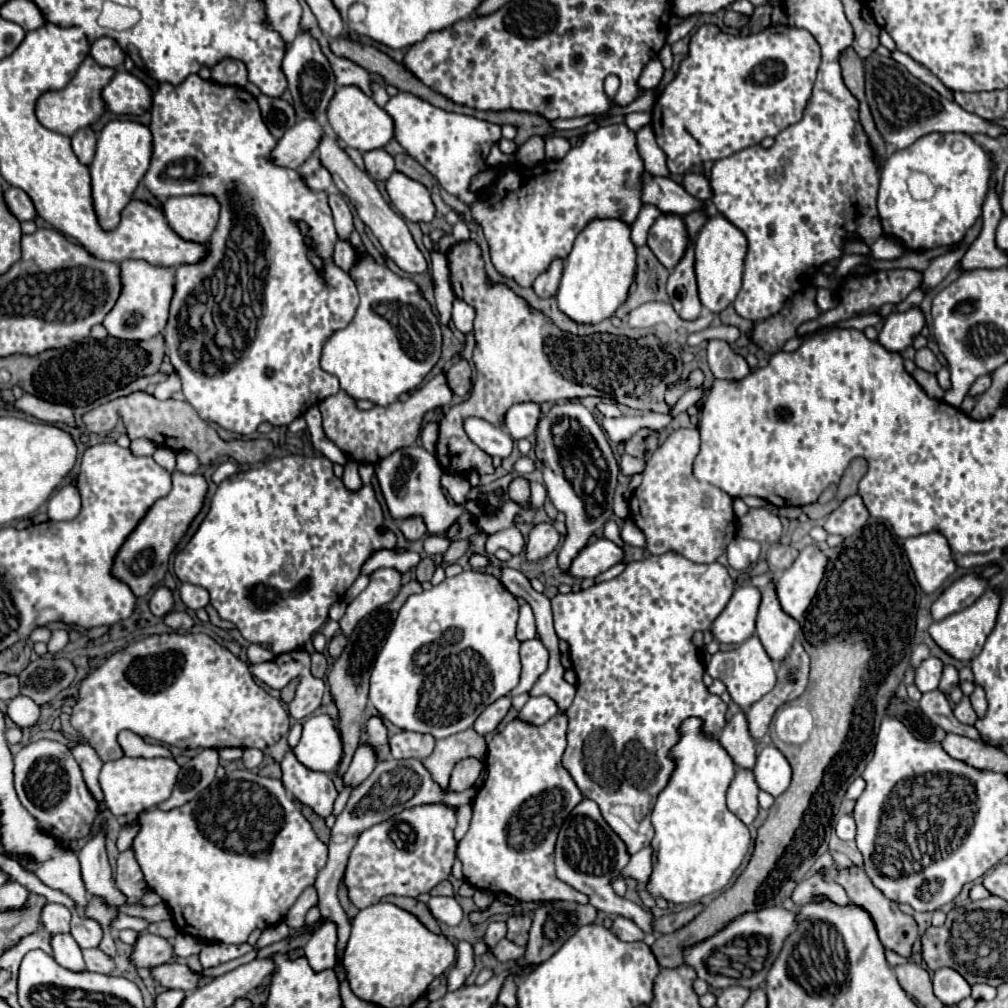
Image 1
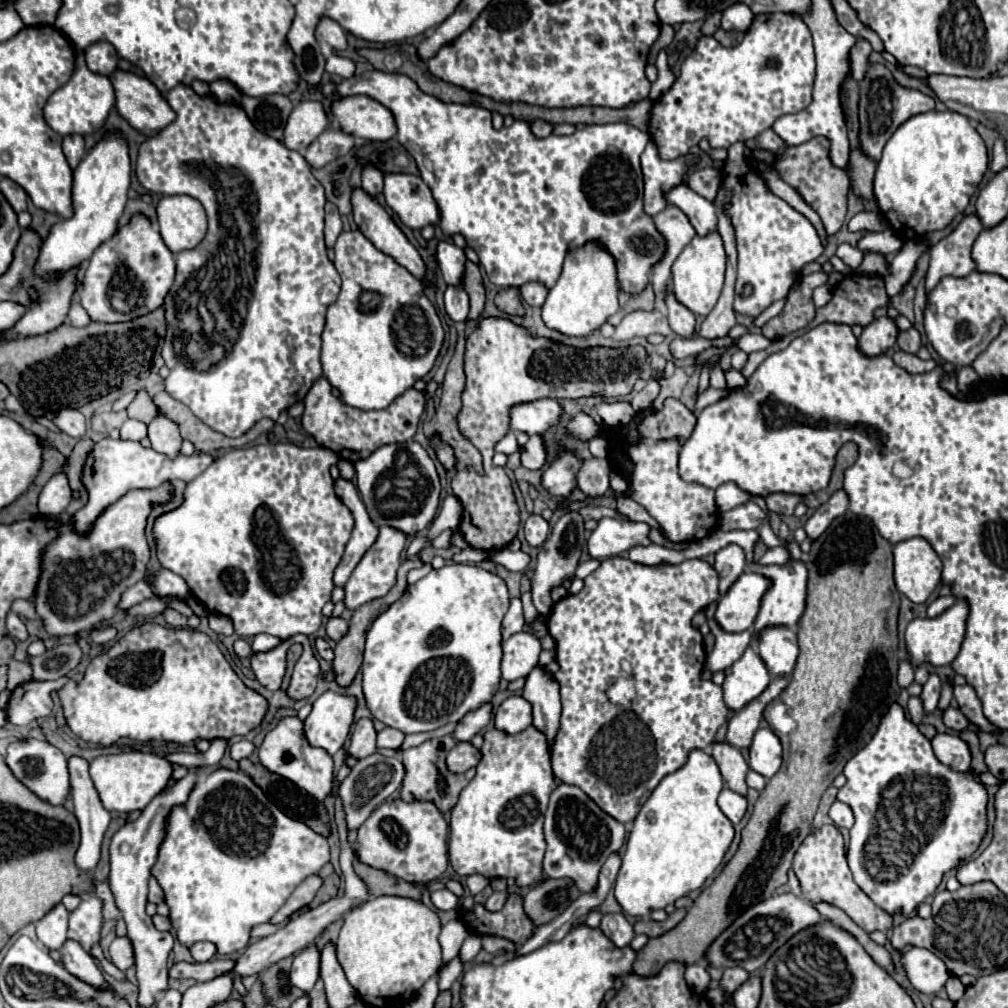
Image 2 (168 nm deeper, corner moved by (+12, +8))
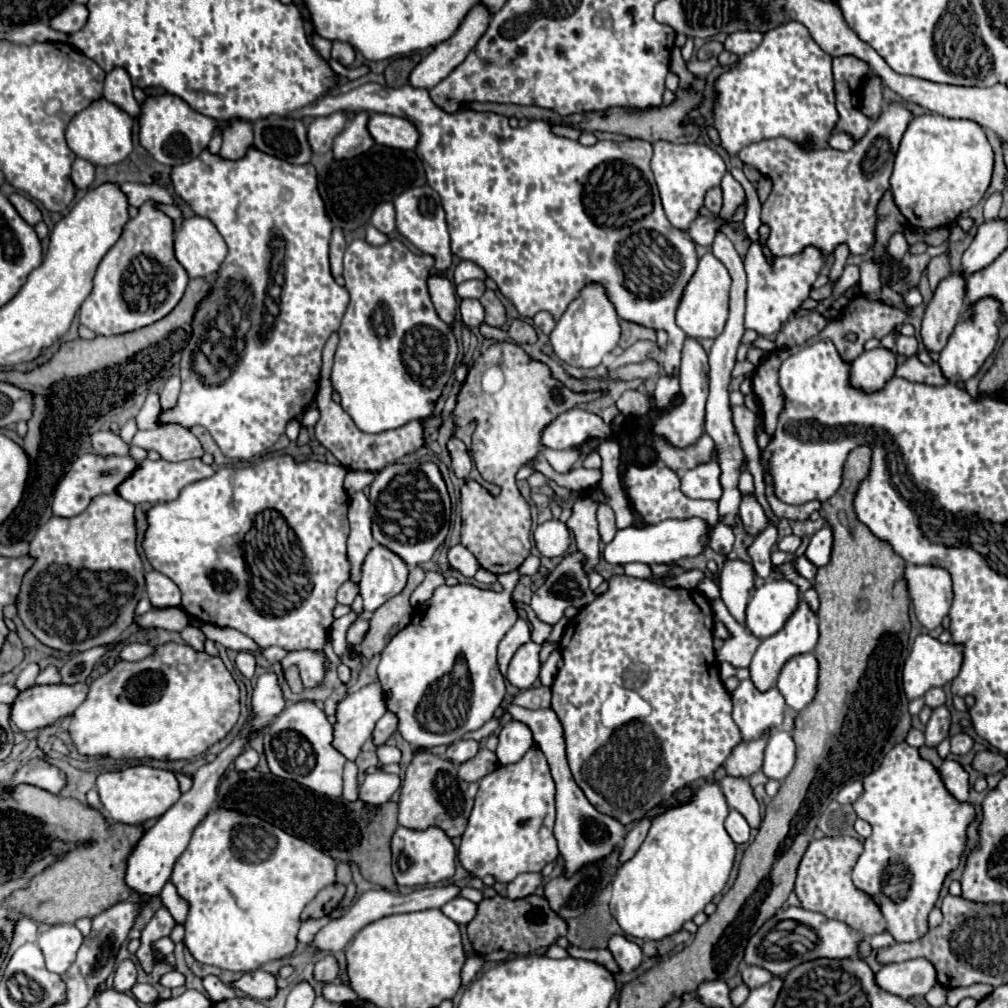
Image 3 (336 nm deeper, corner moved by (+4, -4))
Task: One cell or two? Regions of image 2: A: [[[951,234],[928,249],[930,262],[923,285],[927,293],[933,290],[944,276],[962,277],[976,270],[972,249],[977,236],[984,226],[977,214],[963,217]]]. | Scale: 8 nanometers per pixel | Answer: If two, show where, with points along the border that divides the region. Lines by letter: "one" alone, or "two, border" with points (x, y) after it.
A: one

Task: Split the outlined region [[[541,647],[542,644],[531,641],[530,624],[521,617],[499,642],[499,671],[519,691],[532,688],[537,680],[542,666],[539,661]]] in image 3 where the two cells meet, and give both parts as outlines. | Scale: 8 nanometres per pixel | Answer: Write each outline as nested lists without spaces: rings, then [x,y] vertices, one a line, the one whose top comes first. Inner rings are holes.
[[[518,617],[514,626],[509,629],[509,632],[499,642],[497,663],[503,677],[506,677],[509,662],[511,662],[511,658],[513,658],[517,649],[529,641],[531,641],[530,624]]]
[[[529,641],[520,646],[511,658],[506,681],[518,688],[519,691],[532,688],[533,683],[537,680],[542,666],[539,661],[541,647],[542,644]]]

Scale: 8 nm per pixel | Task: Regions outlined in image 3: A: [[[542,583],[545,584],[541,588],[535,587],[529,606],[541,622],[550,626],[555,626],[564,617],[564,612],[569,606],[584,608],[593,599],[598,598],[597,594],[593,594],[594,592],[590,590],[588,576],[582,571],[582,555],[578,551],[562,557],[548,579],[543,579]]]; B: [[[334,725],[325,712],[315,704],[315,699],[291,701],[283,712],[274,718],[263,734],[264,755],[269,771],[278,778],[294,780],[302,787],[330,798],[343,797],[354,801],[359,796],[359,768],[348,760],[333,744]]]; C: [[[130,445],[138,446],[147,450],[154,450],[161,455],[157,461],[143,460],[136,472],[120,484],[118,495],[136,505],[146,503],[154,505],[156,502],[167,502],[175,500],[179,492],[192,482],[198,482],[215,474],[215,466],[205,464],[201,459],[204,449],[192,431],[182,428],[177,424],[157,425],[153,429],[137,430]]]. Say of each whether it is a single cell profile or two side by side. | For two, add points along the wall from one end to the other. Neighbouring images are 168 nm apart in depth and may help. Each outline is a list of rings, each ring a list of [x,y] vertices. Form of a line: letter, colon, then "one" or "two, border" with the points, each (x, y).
A: one
B: two, border (346, 760), (343, 764), (342, 796)
C: two, border (161, 459), (166, 461), (182, 461), (189, 458), (199, 459)

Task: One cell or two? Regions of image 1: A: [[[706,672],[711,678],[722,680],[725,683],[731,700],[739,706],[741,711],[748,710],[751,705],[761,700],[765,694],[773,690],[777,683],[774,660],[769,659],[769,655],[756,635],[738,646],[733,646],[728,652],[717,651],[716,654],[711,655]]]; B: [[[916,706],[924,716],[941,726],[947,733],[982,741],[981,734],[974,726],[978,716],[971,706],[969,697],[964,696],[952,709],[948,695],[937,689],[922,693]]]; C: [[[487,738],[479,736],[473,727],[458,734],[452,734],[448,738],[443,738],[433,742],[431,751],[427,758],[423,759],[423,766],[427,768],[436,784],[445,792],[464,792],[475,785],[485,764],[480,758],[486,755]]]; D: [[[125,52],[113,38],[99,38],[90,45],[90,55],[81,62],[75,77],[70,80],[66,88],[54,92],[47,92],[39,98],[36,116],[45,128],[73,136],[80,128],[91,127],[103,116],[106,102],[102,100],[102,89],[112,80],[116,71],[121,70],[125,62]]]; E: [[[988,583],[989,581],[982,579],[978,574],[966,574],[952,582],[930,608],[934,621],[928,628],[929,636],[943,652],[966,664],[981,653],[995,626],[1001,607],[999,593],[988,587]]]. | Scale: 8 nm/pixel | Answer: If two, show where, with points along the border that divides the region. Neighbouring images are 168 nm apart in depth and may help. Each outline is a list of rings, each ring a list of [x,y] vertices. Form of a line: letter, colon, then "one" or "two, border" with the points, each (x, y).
A: one
B: two, border (954, 709), (953, 714), (962, 723), (973, 725)
C: two, border (479, 759), (475, 755), (464, 757), (452, 768), (449, 777), (450, 790)
D: two, border (89, 55), (100, 65), (113, 67), (116, 70)
E: two, border (988, 588), (966, 607), (934, 621)

